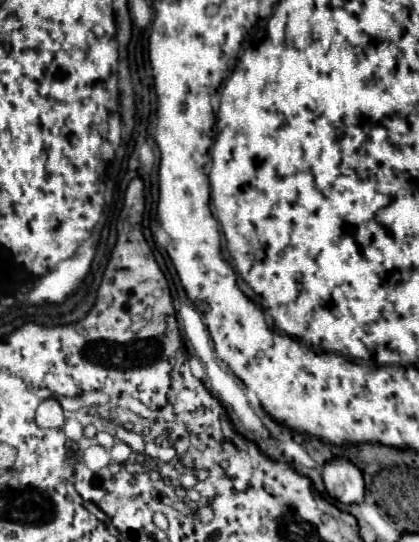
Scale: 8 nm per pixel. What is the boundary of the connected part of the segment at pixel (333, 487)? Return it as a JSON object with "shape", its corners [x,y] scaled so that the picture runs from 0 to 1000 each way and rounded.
{"shape":[[[795,845],[771,863],[771,889],[790,919],[842,930],[866,923],[866,878],[823,845]]]}

